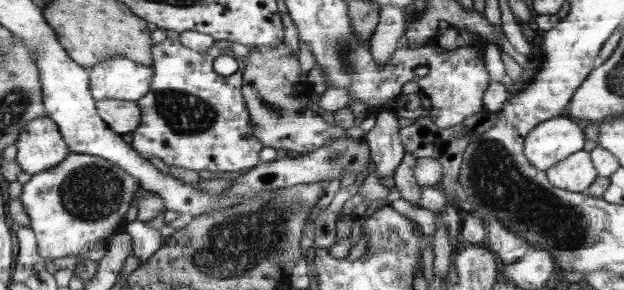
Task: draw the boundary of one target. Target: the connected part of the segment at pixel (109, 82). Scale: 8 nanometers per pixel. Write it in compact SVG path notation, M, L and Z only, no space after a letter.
M123 55L100 61L89 68L95 101L117 99L138 102L151 93L152 66L135 63Z

